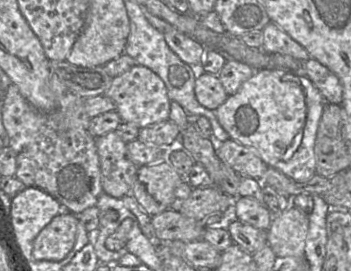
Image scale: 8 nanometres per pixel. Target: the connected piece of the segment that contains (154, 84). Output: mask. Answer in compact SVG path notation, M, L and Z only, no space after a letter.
M136 64L127 72L113 77L105 93L115 103L115 111L125 123L143 128L170 118L171 100L163 80L148 67Z

